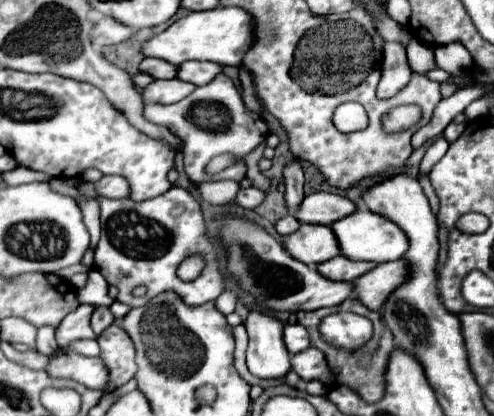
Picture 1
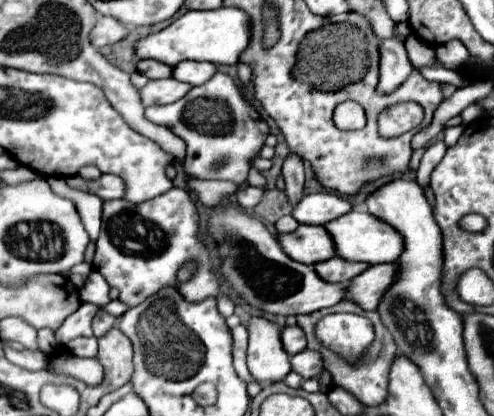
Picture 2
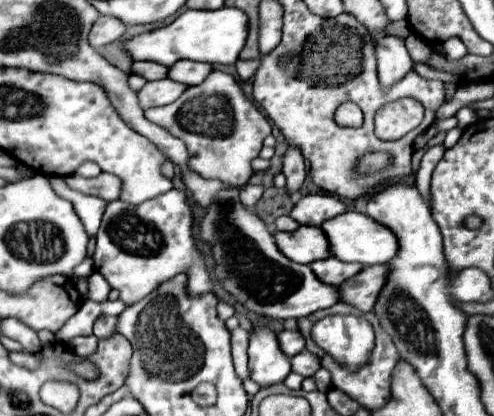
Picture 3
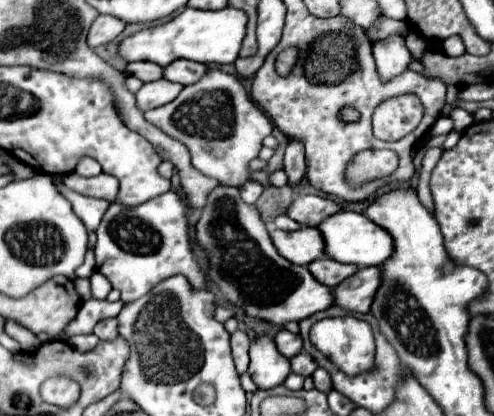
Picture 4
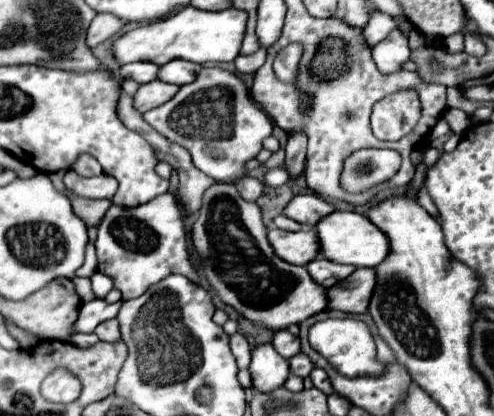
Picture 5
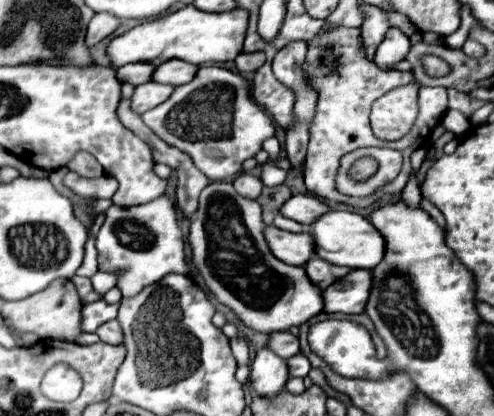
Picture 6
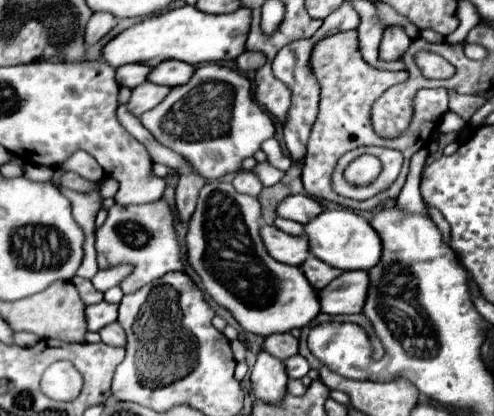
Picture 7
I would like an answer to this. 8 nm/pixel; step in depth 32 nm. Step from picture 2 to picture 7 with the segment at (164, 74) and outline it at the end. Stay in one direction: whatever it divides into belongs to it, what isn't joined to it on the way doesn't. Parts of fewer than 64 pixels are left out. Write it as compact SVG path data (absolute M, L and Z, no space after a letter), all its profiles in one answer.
M124 64L124 66L116 68L116 80L118 80L122 86L136 88L138 84L146 82L150 70L152 70L152 68L146 66L146 64Z

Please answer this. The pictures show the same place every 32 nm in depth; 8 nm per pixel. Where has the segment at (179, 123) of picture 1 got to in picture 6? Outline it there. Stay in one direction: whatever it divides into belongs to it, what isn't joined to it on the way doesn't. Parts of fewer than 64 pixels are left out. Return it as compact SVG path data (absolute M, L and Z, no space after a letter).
M204 66L196 74L196 78L184 86L178 86L176 92L154 110L148 110L142 120L168 144L188 152L192 162L200 172L204 172L212 180L226 180L230 176L242 174L242 162L248 158L254 158L262 150L262 142L270 136L274 136L274 124L268 112L260 108L250 98L250 86L248 82L238 76L236 72L230 72L226 68L218 66Z

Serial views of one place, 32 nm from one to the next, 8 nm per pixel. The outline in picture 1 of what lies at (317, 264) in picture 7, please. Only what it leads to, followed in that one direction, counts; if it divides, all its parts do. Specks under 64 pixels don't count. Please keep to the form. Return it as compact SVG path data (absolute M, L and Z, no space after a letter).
M336 256L332 260L326 260L322 264L318 264L318 270L322 276L328 276L330 280L344 280L344 282L352 282L356 278L360 278L362 274L366 274L368 270L372 270L376 266L376 262L356 262L356 260L348 260L346 256Z

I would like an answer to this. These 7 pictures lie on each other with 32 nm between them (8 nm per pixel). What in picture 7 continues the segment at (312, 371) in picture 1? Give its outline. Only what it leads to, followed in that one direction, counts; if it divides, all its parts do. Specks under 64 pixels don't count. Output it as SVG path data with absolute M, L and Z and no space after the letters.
M300 354L288 358L284 364L286 364L286 372L288 372L290 378L304 378L308 374L308 370L310 370L308 360L304 356L300 356Z

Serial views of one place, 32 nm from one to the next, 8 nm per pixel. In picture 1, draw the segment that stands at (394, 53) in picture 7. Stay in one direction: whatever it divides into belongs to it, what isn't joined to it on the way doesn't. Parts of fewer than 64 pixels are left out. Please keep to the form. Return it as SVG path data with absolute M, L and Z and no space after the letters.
M396 42L384 44L384 58L382 58L382 78L378 84L378 98L386 100L400 92L410 82L412 70L406 60L404 46Z

